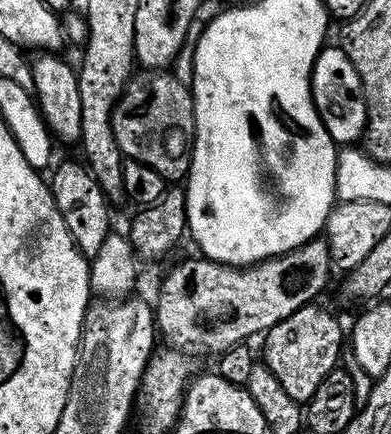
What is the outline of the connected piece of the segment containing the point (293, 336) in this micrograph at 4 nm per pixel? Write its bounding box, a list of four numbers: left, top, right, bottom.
[261,301,344,405]

